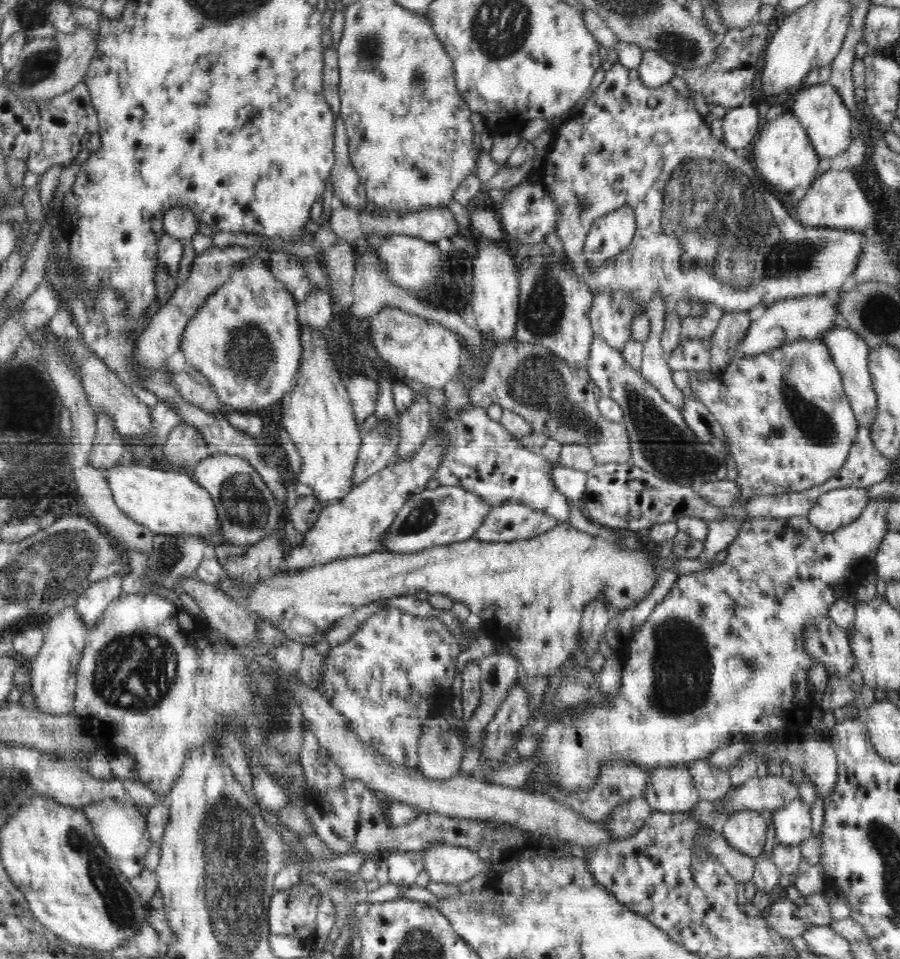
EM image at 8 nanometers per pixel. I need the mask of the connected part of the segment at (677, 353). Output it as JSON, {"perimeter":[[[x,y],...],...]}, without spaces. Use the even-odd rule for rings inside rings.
{"perimeter":[[[712,336],[707,339],[681,338],[667,354],[666,365],[670,370],[711,370]]]}

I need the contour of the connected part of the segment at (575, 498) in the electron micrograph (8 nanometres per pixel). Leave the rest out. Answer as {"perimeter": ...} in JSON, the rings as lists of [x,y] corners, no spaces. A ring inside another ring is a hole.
{"perimeter":[[[556,464],[550,470],[550,477],[556,488],[566,495],[576,508],[583,508],[582,500],[586,492],[587,472]]]}

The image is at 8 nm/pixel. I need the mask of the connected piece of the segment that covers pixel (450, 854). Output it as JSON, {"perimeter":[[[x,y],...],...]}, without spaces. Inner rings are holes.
{"perimeter":[[[438,844],[423,851],[423,865],[432,882],[458,885],[484,873],[487,862],[475,850]]]}

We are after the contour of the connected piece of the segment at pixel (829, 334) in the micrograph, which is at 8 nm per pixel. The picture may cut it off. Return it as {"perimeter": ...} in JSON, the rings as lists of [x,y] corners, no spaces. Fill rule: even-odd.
{"perimeter":[[[841,324],[825,330],[820,339],[826,343],[831,357],[840,371],[843,390],[850,401],[856,421],[869,430],[877,413],[876,394],[872,389],[871,376],[868,370],[868,355],[871,348],[862,337]]]}

